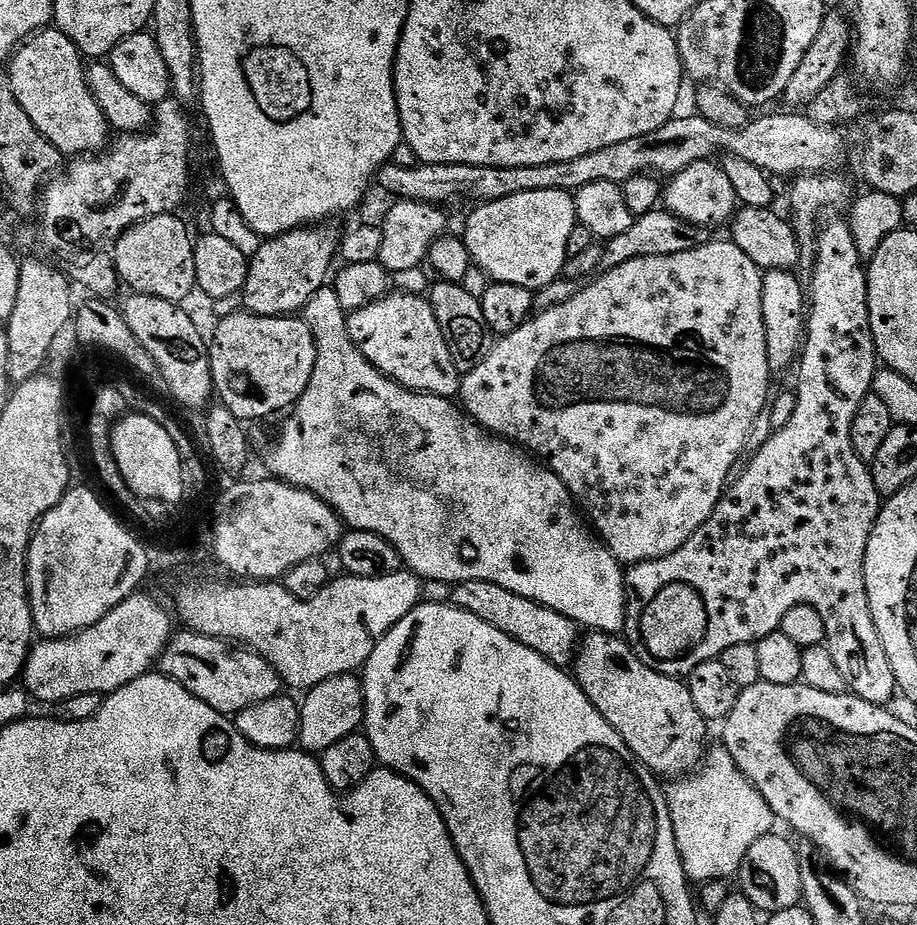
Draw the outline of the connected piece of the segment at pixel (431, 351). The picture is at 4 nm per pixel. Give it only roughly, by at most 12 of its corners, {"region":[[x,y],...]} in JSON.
{"region":[[395,292],[347,317],[403,388],[455,397],[462,376],[425,297]]}

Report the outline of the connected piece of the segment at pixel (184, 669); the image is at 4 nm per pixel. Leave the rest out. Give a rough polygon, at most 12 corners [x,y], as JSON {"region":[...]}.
{"region":[[191,630],[158,661],[232,718],[281,695],[266,658]]}

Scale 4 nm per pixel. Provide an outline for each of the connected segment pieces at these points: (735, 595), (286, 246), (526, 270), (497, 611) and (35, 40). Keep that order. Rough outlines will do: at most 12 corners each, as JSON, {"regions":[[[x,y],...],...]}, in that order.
{"regions":[[[847,219],[814,240],[794,418],[634,564],[626,639],[687,678],[872,617],[878,357]],[[328,226],[265,239],[242,293],[254,316],[303,313],[329,283]],[[530,190],[481,203],[462,231],[489,281],[561,279],[576,198]],[[494,582],[455,585],[451,603],[573,663],[570,618]],[[65,32],[16,49],[7,83],[61,157],[96,154],[110,125]]]}

